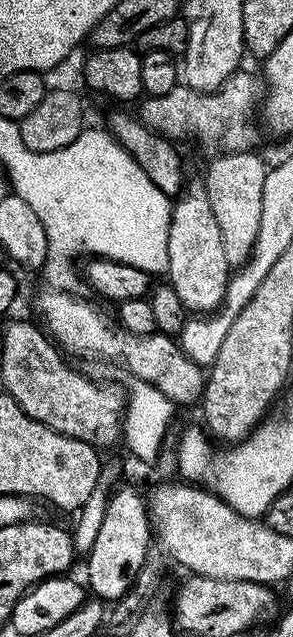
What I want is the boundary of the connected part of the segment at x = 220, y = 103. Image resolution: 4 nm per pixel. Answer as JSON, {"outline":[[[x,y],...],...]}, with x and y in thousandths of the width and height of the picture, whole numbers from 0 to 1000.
{"outline":[[[850,116],[788,118],[751,141],[689,144],[608,132],[570,151],[498,152],[474,184],[526,210],[618,226],[628,217],[662,217],[700,235],[727,239],[836,239],[863,223],[863,182],[877,170],[877,129]]]}

